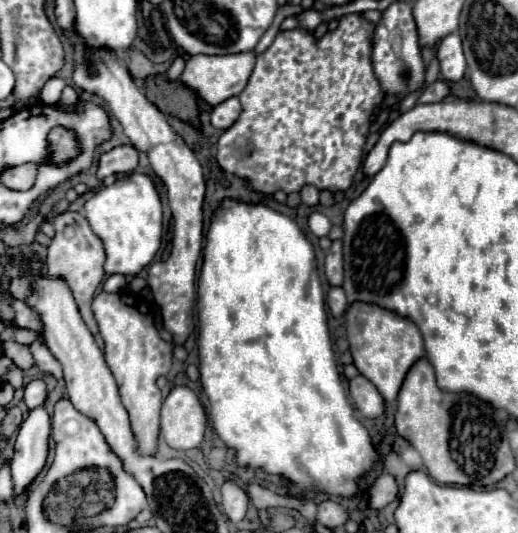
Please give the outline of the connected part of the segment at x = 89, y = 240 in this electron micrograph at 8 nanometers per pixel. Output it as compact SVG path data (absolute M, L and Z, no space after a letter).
M59 212L53 218L53 228L55 228L55 236L53 236L53 240L47 248L49 274L51 276L61 276L61 278L67 280L85 324L89 326L89 330L93 334L97 334L99 330L97 330L97 322L95 322L93 312L91 312L91 300L93 300L99 284L105 278L105 272L103 272L103 262L105 262L103 244L99 240L99 236L95 236L91 226L87 224L85 216L81 216L79 212Z

